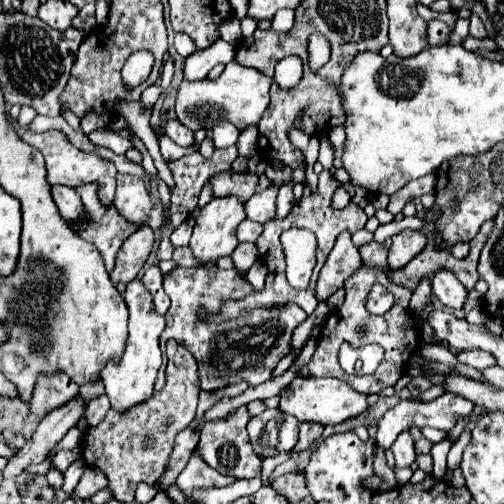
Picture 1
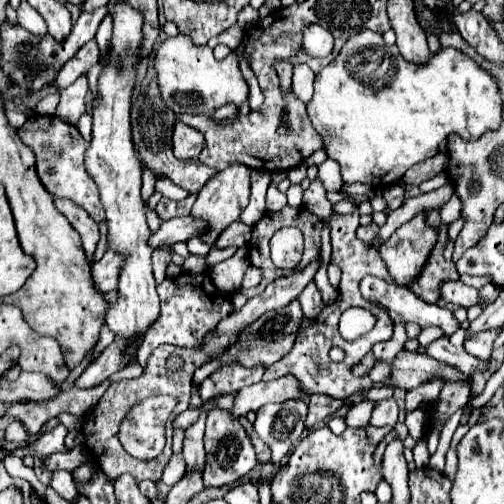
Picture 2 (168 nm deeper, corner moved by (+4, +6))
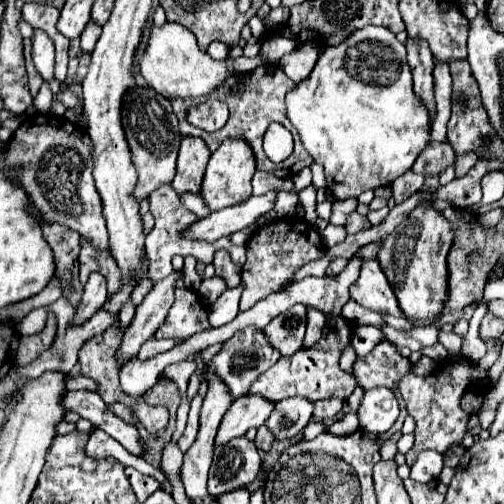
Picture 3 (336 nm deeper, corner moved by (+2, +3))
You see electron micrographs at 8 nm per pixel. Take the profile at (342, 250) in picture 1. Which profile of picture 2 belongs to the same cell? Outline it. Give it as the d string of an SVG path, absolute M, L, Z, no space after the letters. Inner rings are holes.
M314 283L306 285L306 289L298 295L298 301L302 305L302 313L308 321L314 321L318 317L318 313L324 309L324 301L320 297L320 291Z

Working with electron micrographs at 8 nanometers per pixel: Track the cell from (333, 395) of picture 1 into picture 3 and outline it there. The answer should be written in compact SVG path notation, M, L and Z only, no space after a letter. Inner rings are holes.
M246 394L230 406L230 410L224 414L220 422L220 430L216 434L216 446L226 444L234 436L246 434L248 428L260 428L264 420L274 410L274 402L258 396L258 394Z

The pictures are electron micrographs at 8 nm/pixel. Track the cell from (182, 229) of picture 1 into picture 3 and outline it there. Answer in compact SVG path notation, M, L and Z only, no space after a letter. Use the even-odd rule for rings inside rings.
M194 256L184 258L184 284L186 284L186 288L198 290L200 282L202 282L202 276L196 272L196 260L194 260Z

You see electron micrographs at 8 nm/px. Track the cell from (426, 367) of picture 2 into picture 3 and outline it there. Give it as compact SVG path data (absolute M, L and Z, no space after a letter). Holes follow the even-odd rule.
M388 340L380 342L366 358L358 358L354 364L354 378L358 386L370 388L390 388L396 390L400 380L412 372L412 362L404 358L394 344Z

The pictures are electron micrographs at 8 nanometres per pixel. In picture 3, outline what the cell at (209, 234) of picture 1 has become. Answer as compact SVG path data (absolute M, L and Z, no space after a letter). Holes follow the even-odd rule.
M224 140L218 152L210 156L210 162L202 180L200 196L206 208L220 210L220 208L228 208L228 206L242 204L244 200L248 200L252 196L250 182L252 182L254 172L256 172L256 162L254 162L254 154L250 152L250 146L244 140Z

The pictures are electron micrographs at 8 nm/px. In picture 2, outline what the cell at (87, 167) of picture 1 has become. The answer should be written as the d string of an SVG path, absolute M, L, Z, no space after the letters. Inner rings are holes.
M34 115L30 117L20 129L18 137L24 145L28 145L34 151L36 157L36 173L42 181L44 189L54 199L70 199L74 205L80 205L96 223L104 223L104 207L100 205L96 183L90 179L90 175L84 171L84 151L88 149L88 141L80 135L80 131L58 119L56 115Z

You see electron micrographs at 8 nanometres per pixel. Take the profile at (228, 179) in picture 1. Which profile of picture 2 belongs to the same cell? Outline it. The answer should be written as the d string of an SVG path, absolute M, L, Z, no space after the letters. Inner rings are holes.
M138 95L132 103L132 139L140 151L142 163L146 169L150 169L156 177L166 177L172 183L188 189L190 193L198 193L202 189L202 185L208 181L208 177L212 177L216 171L208 169L202 163L194 163L194 161L178 161L172 153L172 129L176 123L176 115L172 113L172 109L168 109L164 105L162 99L158 97L148 97L148 95Z

